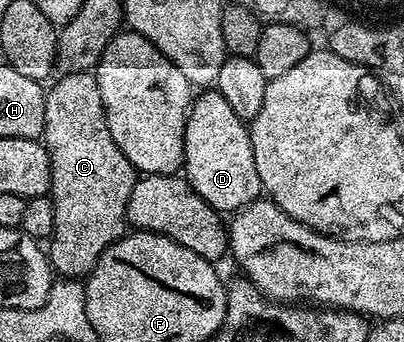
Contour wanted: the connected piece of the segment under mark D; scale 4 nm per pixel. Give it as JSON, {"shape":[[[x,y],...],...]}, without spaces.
{"shape":[[[211,88],[194,99],[187,117],[187,148],[183,151],[182,169],[185,177],[199,195],[215,210],[238,212],[260,197],[261,187],[257,164],[253,160],[251,132],[229,108],[225,96]]]}

